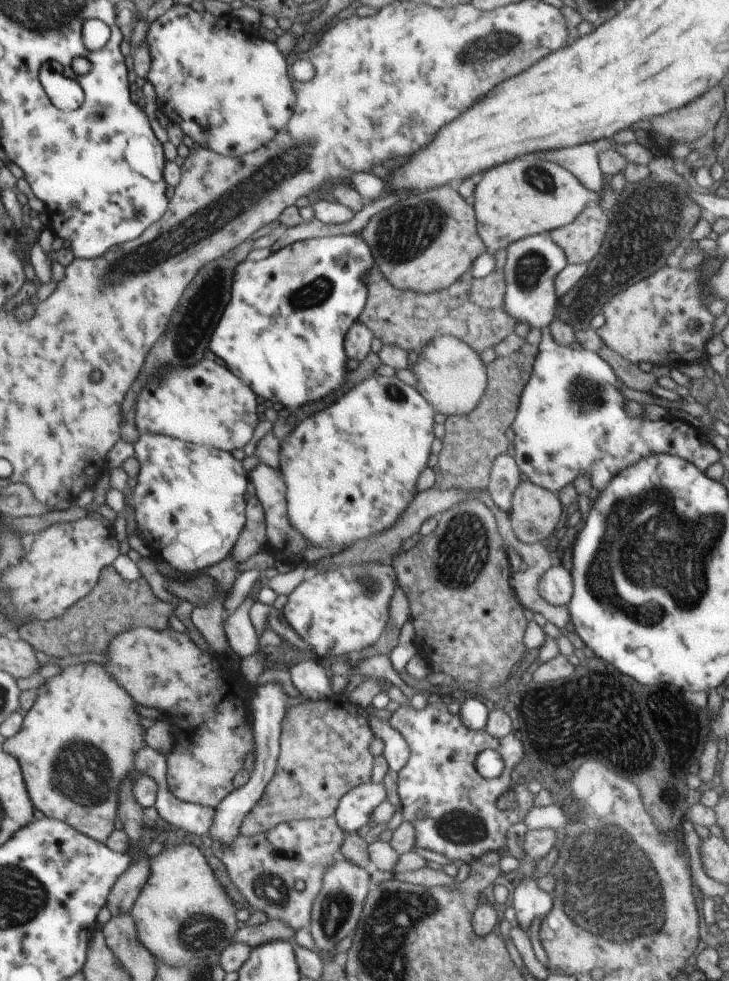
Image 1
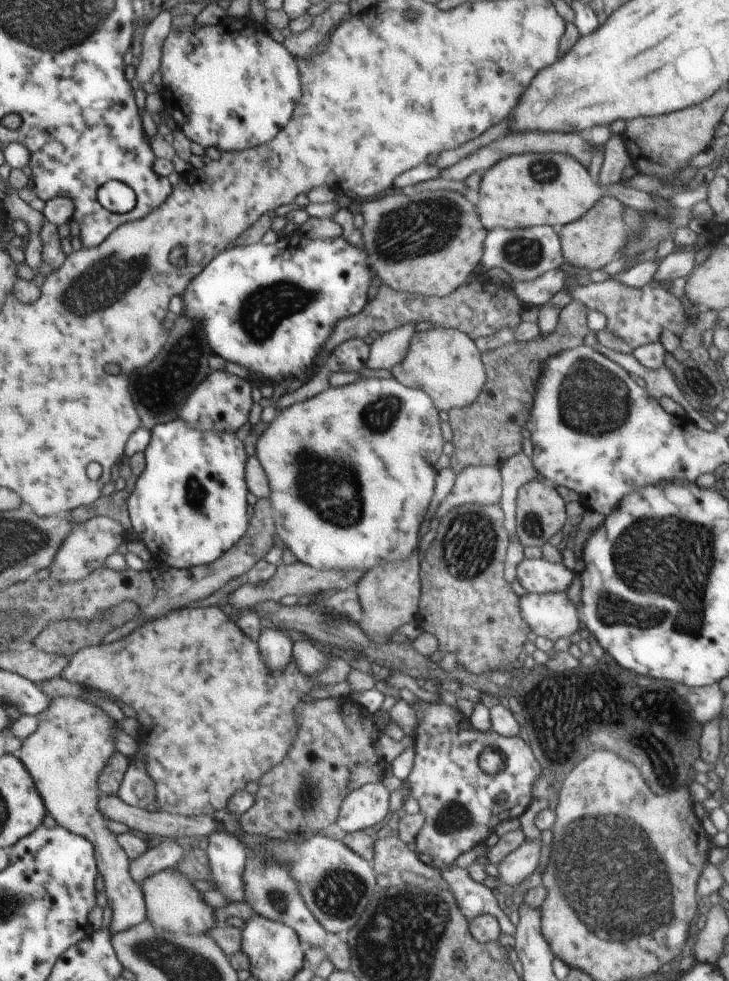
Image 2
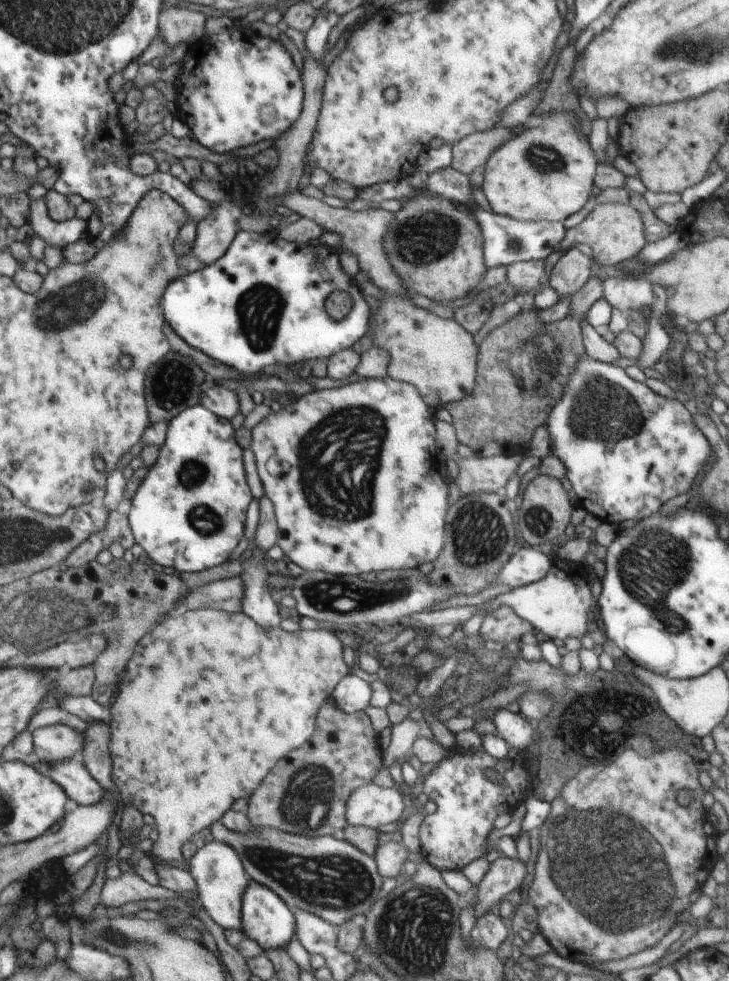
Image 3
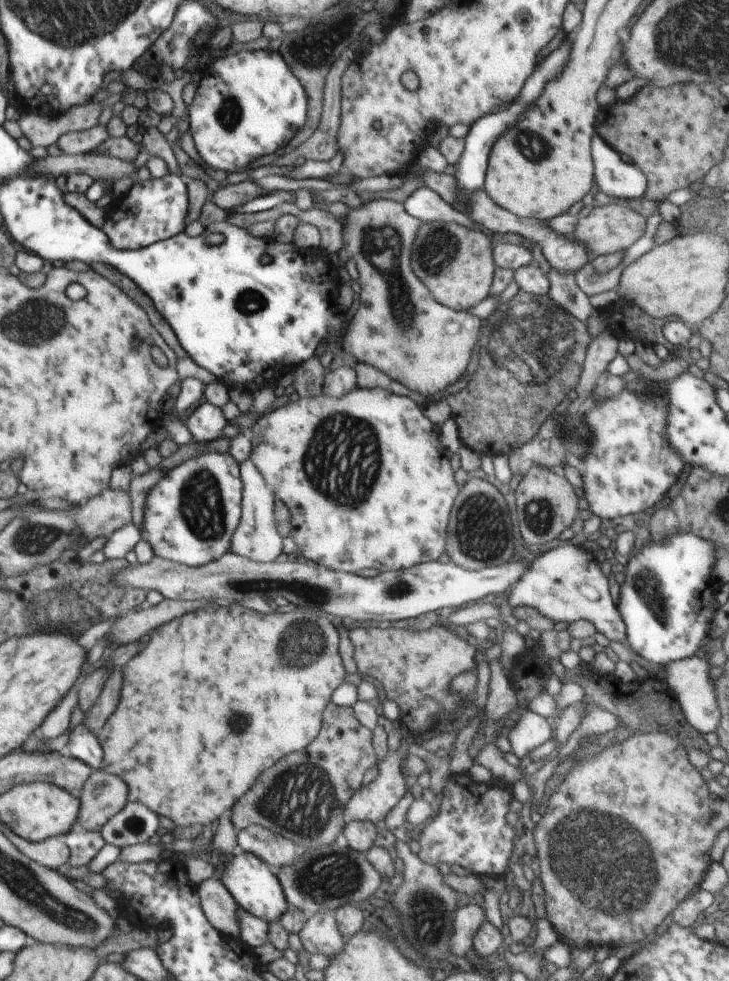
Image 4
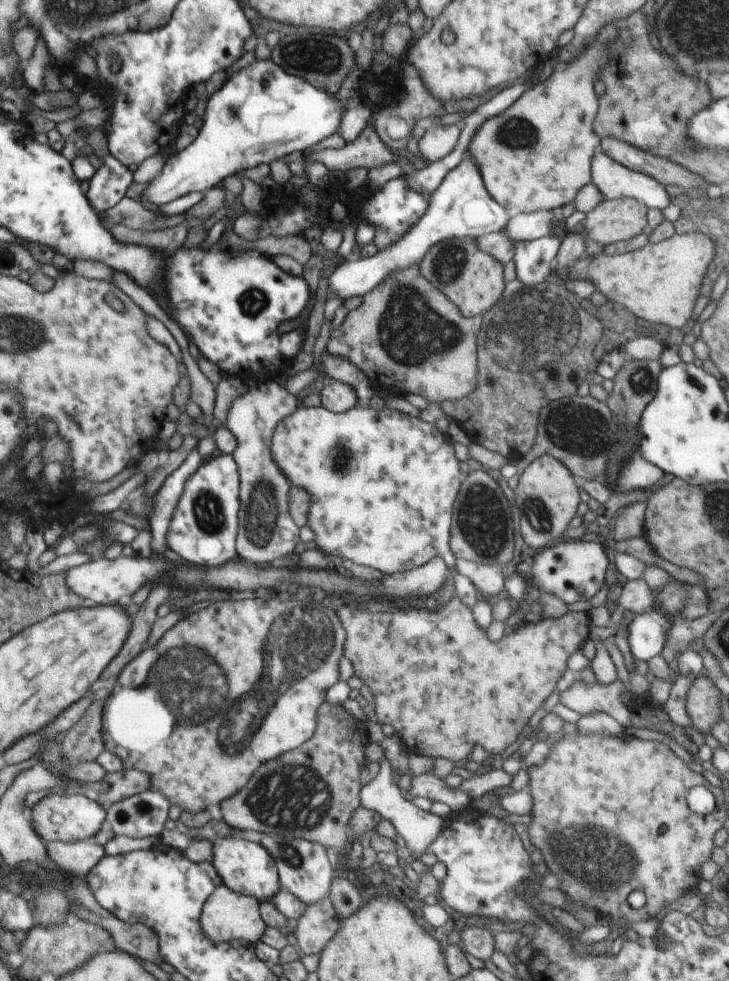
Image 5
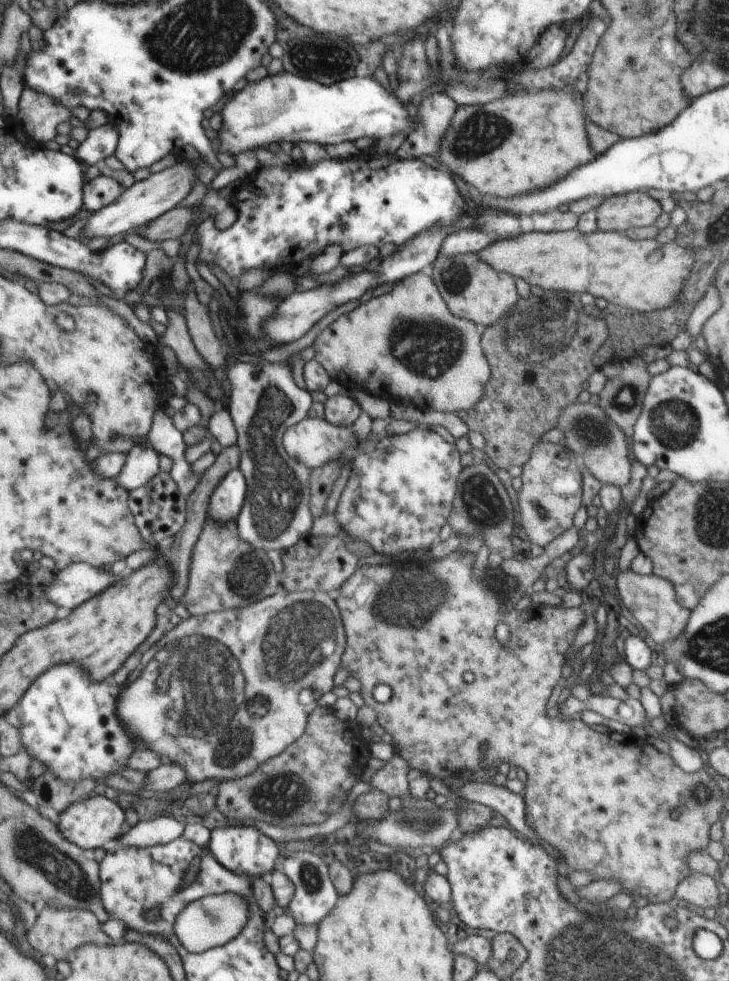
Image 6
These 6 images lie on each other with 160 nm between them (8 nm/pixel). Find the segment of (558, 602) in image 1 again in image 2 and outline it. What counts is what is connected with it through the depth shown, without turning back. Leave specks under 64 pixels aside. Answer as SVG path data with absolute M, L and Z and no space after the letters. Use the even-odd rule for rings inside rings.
M524 558L516 568L517 581L528 593L567 592L575 576L563 563L542 558Z

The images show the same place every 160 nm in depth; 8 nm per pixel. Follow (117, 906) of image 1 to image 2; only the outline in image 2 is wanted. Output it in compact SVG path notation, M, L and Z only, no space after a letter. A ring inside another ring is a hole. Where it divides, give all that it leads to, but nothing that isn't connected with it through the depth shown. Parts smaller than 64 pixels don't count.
M176 838L161 839L156 848L150 848L140 858L130 861L131 878L141 886L148 876L176 868L181 858L182 847Z

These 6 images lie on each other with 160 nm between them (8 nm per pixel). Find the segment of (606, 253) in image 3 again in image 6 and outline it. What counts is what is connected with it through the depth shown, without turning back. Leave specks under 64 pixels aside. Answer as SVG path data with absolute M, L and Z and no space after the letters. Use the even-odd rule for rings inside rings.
M632 191L605 198L596 209L598 229L625 233L629 228L654 225L662 206L647 191Z

